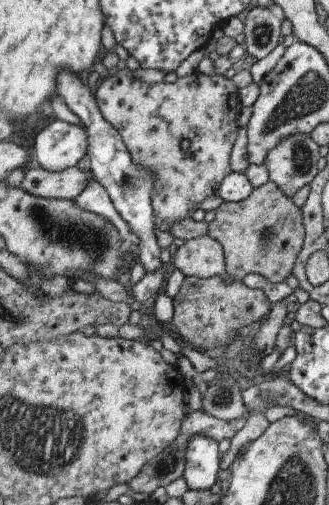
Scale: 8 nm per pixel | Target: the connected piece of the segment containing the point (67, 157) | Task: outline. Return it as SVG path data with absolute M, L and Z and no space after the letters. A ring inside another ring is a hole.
M55 119L34 138L35 164L49 173L77 167L87 150L86 128L62 120Z

